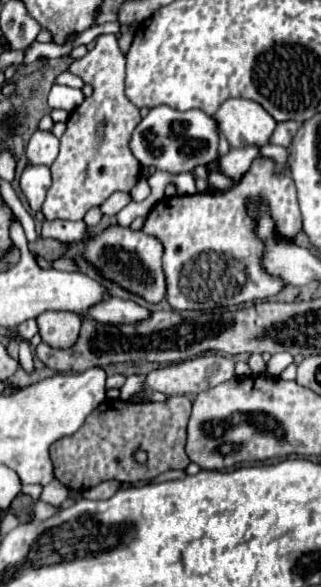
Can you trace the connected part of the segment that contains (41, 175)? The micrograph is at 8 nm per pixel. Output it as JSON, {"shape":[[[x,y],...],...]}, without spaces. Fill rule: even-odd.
{"shape":[[[29,165],[21,175],[21,189],[34,212],[40,211],[51,187],[51,173],[47,165]]]}

